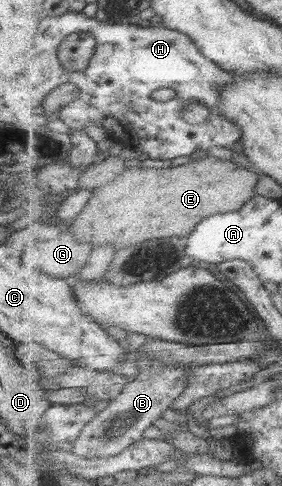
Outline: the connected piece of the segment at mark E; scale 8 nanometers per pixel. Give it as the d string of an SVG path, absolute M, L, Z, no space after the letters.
M209 156L203 160L193 160L189 164L170 166L169 168L131 167L118 170L115 180L94 189L93 196L78 214L78 219L68 228L76 234L78 240L90 242L96 246L118 245L120 249L138 245L162 237L188 237L202 221L217 213L240 211L256 197L256 187L260 183L260 174L256 168L246 169L236 161Z

